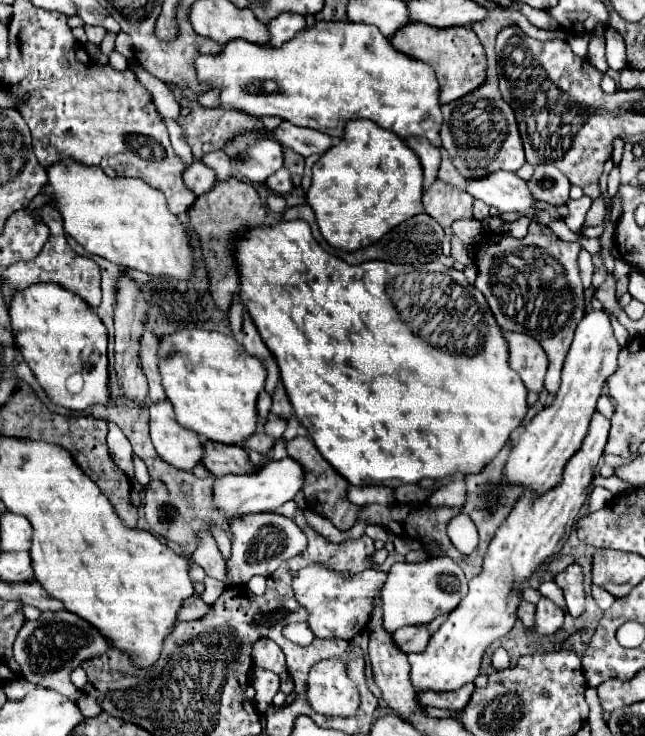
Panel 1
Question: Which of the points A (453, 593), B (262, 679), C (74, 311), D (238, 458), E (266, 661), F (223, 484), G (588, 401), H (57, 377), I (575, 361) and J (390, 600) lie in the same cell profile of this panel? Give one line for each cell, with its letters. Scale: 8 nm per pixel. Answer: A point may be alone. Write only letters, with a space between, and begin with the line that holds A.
A J
B
C H
D
E
F
G I

